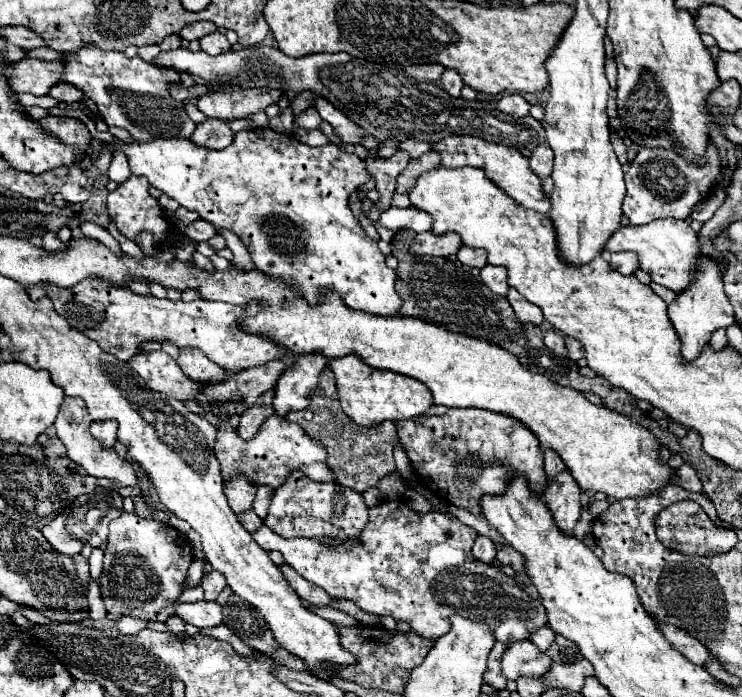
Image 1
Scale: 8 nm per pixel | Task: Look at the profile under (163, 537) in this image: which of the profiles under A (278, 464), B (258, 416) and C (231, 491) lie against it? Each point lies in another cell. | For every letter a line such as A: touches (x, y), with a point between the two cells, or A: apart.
A: apart
B: apart
C: apart

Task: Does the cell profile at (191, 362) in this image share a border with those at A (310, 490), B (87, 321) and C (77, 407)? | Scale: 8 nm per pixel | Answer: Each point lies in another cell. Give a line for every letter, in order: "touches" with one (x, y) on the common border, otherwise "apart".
A: apart
B: touches (207, 357)
C: apart

